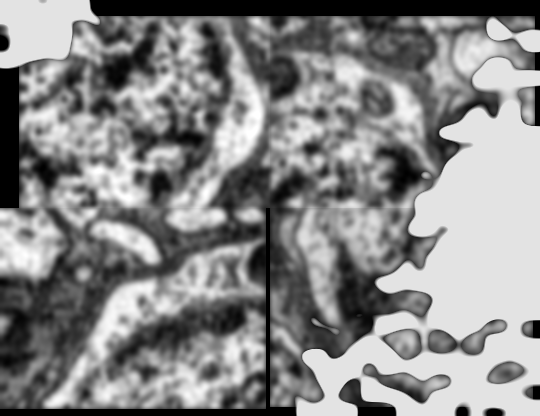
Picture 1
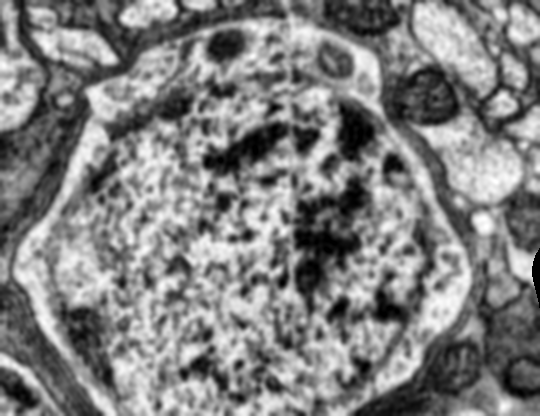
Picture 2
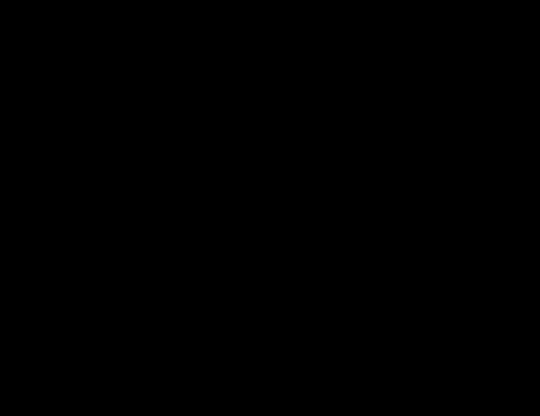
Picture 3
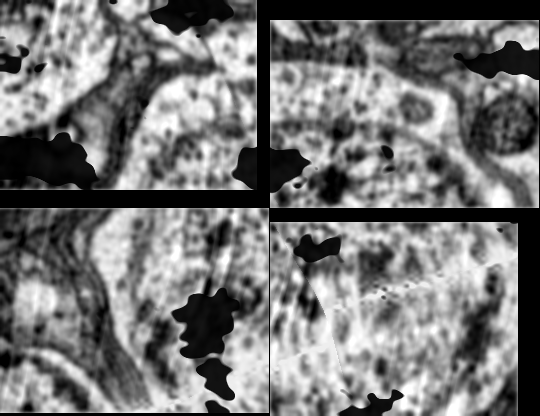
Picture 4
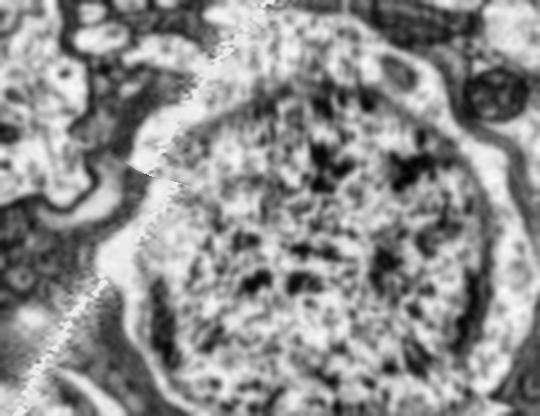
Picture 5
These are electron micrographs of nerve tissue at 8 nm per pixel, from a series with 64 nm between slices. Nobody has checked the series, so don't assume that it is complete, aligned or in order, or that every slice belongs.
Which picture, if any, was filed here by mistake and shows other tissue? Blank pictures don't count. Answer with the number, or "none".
none

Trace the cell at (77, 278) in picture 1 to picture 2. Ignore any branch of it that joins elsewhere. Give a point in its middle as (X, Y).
(65, 99)

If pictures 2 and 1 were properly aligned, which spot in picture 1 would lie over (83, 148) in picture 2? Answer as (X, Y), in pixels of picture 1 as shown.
(106, 326)

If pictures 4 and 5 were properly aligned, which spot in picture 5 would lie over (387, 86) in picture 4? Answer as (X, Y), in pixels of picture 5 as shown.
(364, 36)

